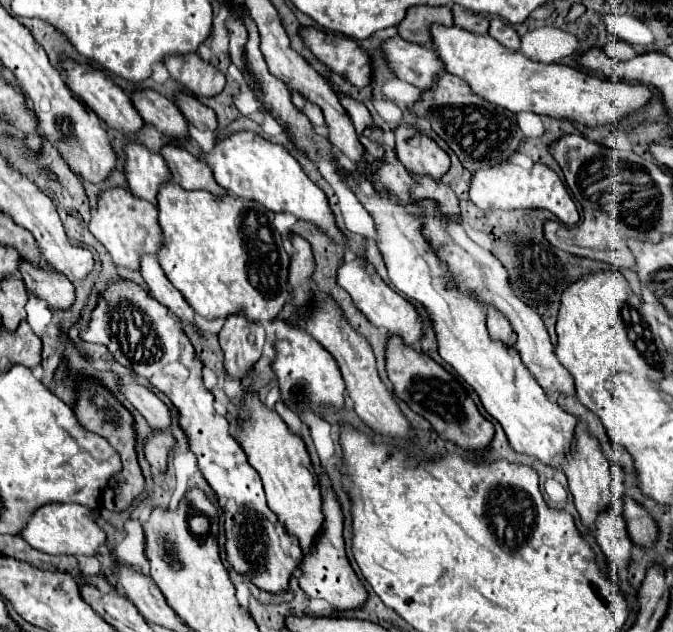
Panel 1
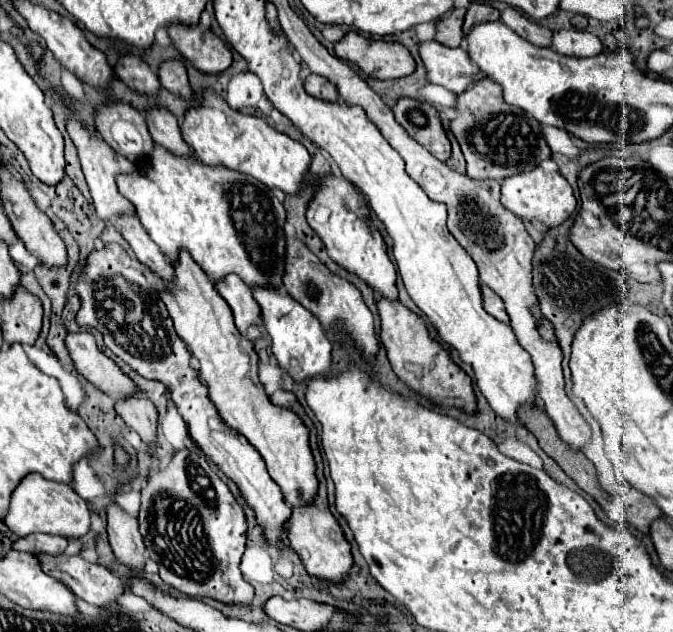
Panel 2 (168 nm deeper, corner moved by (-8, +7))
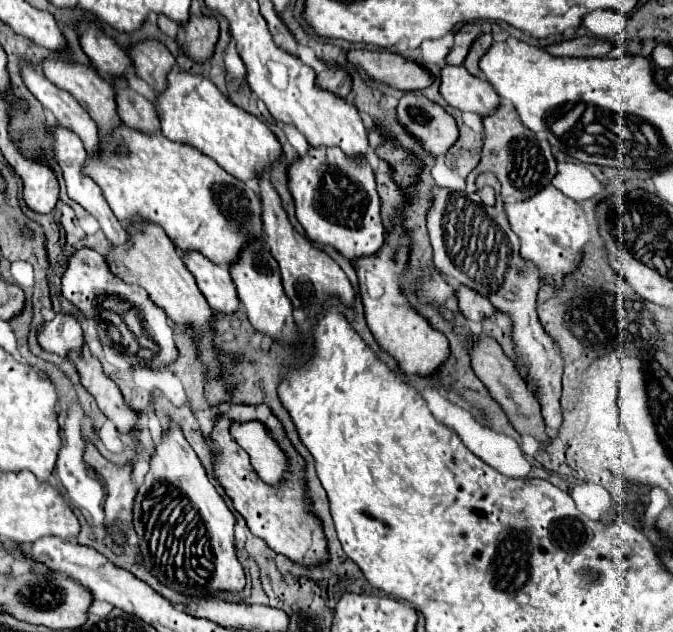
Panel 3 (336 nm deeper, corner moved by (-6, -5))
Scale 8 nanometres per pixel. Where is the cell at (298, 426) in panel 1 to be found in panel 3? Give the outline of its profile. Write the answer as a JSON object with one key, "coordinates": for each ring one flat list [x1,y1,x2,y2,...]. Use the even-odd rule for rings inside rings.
{"coordinates":[[233,404,231,408,223,410,221,416,217,418,209,440,211,440,211,450,217,454,215,476,221,482,221,486,225,488,227,496,231,496,235,510,247,520,249,530,255,536,263,538,271,550,287,556,289,560,293,560,301,566,323,566,323,564,327,564,329,548,327,548,323,524,321,524,319,516,315,516,311,512,311,496,307,492,307,480,305,480,305,462,299,456,299,452,295,450,295,446,291,444,287,432,283,432,283,424,279,424,279,420,271,412,271,408,267,408,265,404,257,404,257,406,237,406,237,404],[233,420,237,420,237,422,259,420,273,432,275,440,287,452,287,458,291,462,291,474,287,476,285,484,269,486,257,476,257,472,253,470,253,466,249,462,249,454,243,448,239,448,235,438,229,434,229,424]]}

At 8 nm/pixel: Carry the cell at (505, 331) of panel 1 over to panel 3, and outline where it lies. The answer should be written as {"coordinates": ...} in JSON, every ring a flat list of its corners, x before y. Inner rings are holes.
{"coordinates":[[459,286,457,290,457,302,459,302,459,310,461,314,475,324,481,324,485,318,493,318,497,308,479,292,467,288,467,286]]}

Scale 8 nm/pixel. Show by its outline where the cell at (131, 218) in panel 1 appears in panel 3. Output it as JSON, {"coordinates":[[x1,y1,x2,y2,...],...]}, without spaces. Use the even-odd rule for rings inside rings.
{"coordinates":[[21,62,21,74,27,84,27,88,35,94,35,98,49,110,49,114,55,118,59,126,71,128,81,140,89,156,99,156,101,154,101,138,97,134,97,126,91,120,91,116,77,104,77,100,55,88,41,72,33,70,31,66]]}

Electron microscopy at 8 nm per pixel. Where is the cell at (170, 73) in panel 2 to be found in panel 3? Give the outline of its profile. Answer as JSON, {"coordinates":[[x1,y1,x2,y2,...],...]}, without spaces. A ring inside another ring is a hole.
{"coordinates":[[155,40,141,42,135,48,131,48,129,56,133,58,135,74,139,78,143,78,155,92,167,90,167,76,177,62,163,44]]}

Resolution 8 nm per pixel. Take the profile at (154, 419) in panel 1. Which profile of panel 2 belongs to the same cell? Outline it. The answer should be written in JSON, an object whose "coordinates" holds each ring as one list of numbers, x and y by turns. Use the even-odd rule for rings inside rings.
{"coordinates":[[67,332,65,346,77,372,81,372,93,386,97,386,105,394,117,398,125,396,125,392,139,392,133,380,97,348,91,332]]}

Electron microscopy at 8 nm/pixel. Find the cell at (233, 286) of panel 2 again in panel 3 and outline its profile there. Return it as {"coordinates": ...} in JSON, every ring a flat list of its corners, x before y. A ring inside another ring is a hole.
{"coordinates":[[199,252,185,254,187,268,197,280,199,290,207,298,209,306,219,314,235,314,239,310,239,298,235,292,235,284,231,280,227,266,217,266]]}

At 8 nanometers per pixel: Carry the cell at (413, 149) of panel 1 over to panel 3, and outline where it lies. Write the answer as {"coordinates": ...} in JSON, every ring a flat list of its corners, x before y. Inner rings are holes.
{"coordinates":[[407,92,399,100,397,118,401,126,421,142,423,150,435,158,445,156,459,136,455,120,439,104,421,94]]}

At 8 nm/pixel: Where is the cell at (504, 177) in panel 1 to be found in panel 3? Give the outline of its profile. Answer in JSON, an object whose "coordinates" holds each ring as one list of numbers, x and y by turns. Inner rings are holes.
{"coordinates":[[549,184,547,188,543,188,543,192,531,196,531,200,507,200,505,214,511,224,511,230,517,232,521,240,521,256,535,262,541,280,549,278,553,282,559,282,557,276,569,274,577,268,581,258,579,252,589,240,589,226,581,206,575,200,563,196,557,188]]}

